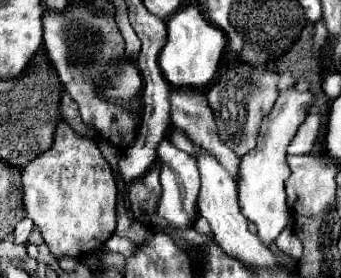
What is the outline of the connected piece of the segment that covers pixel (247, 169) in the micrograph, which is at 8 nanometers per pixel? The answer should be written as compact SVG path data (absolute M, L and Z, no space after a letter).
M290 85L288 89L284 89L278 95L272 111L262 119L256 147L248 151L248 155L244 155L240 163L240 179L238 179L240 209L248 217L248 221L258 227L258 237L266 245L270 245L282 233L282 229L288 225L288 219L290 219L286 193L284 193L284 181L290 177L290 167L286 163L286 149L294 139L298 127L308 117L308 107L312 99L314 99L314 93L310 89L300 91L296 89L296 85Z

